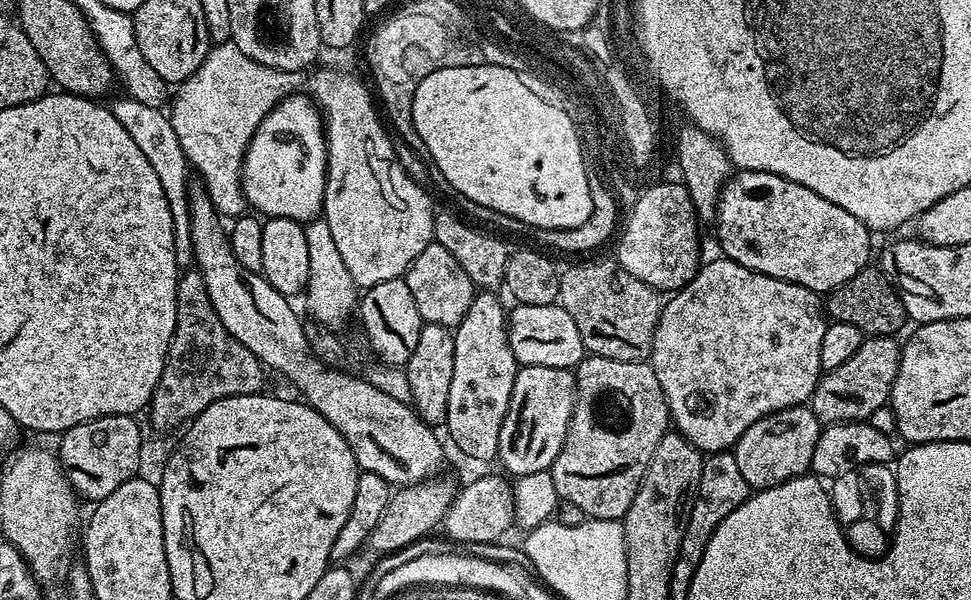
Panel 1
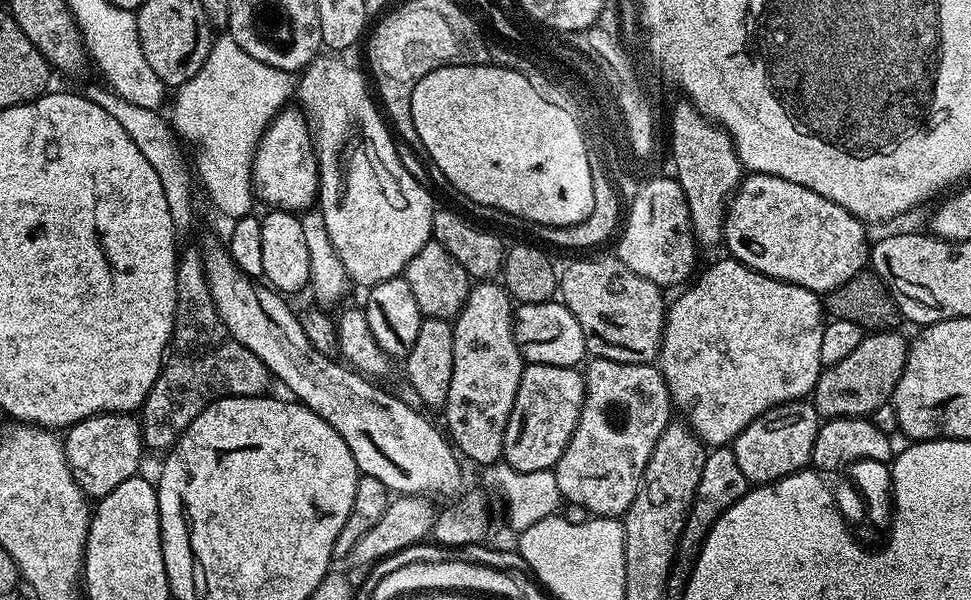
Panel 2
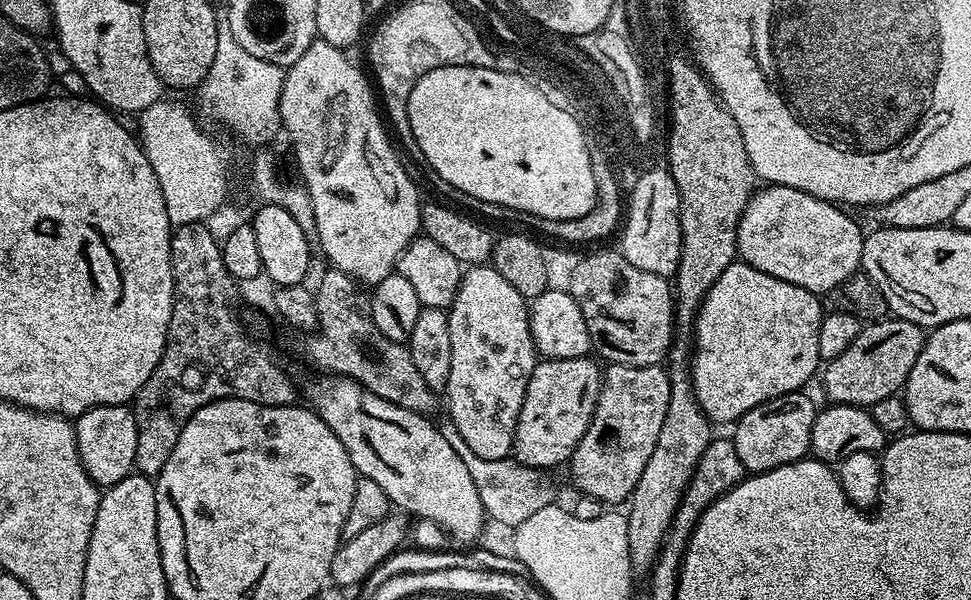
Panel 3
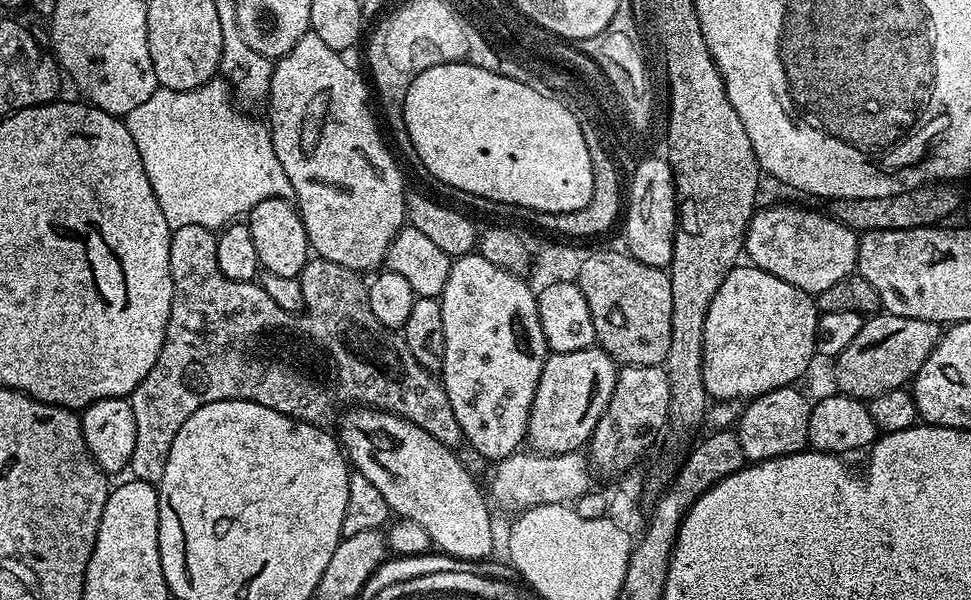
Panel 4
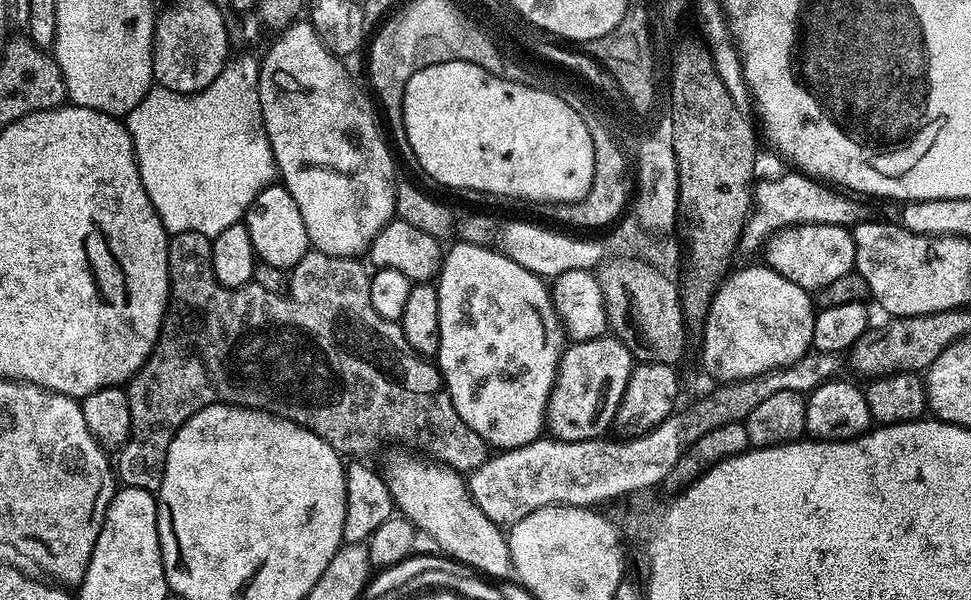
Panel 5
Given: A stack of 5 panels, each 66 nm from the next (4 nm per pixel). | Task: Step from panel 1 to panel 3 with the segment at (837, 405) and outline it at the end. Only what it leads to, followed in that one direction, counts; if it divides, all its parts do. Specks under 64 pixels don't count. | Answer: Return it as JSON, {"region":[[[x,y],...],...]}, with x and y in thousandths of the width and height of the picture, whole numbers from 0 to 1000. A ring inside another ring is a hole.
{"region":[[[911,530],[891,538],[886,548],[884,563],[880,563],[880,570],[875,570],[875,577],[871,577],[871,583],[867,583],[867,590],[863,590],[863,597],[852,602],[848,608],[849,653],[854,660],[852,665],[858,673],[874,673],[897,682],[900,670],[908,670],[908,663],[924,658],[930,648],[931,638],[935,635],[937,617],[941,617],[941,603],[945,603],[945,590],[950,583],[953,565],[953,548],[936,533]]]}

